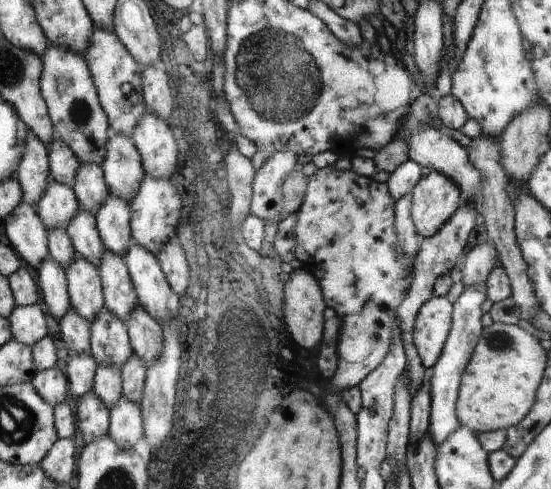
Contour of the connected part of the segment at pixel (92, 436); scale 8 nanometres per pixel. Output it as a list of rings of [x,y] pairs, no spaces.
[[[95,392],[79,398],[74,407],[77,426],[83,436],[84,442],[99,440],[109,435],[110,410],[101,402]]]

